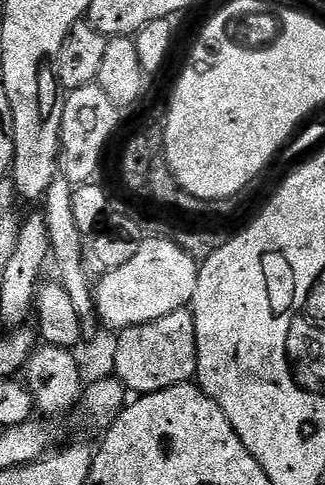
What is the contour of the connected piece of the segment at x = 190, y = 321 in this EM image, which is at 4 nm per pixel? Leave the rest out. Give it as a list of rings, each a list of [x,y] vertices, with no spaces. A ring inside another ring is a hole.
[[[185,308],[162,316],[150,324],[131,326],[119,331],[118,354],[115,357],[115,377],[133,395],[153,394],[171,386],[191,383],[196,376],[196,329],[191,309]]]

